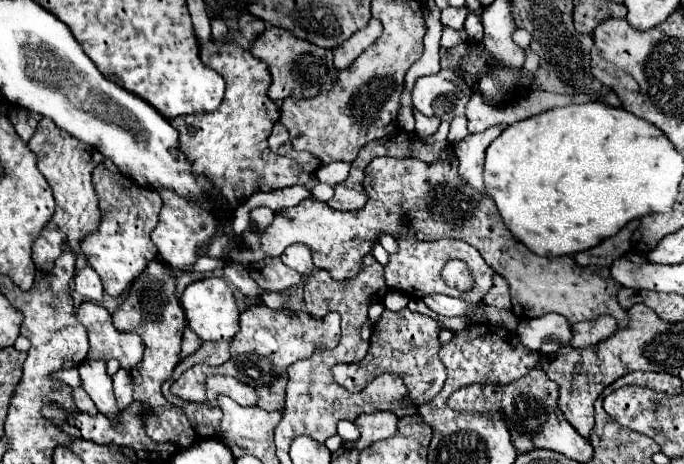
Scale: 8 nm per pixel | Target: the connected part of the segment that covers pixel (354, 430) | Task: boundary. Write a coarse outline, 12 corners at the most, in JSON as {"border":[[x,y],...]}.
{"border":[[338,421],[338,435],[356,441],[360,431],[352,421]]}

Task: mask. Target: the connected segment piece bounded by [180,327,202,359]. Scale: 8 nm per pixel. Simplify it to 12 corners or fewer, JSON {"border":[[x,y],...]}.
{"border":[[186,327],[182,337],[180,359],[186,359],[202,341],[190,327]]}

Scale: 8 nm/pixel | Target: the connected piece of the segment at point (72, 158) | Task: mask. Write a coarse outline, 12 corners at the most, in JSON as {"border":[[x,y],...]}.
{"border":[[40,119],[28,147],[56,199],[34,241],[50,271],[100,223],[90,173],[104,157]]}

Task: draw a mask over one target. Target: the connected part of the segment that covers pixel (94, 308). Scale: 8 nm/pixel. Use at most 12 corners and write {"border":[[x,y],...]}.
{"border":[[84,301],[78,321],[88,329],[88,359],[140,363],[140,335],[118,331],[102,305]]}

